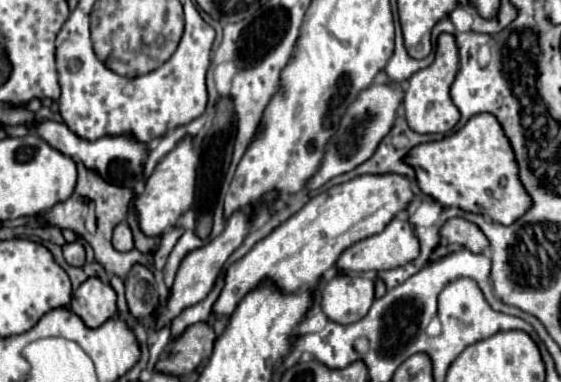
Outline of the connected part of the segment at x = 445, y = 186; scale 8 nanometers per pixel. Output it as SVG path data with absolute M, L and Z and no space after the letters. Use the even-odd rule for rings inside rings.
M490 113L474 115L462 129L456 133L440 139L430 141L414 147L410 153L410 167L416 171L416 183L420 191L428 197L432 197L442 207L458 207L466 213L488 213L492 221L498 221L502 225L512 225L518 217L522 217L530 207L530 197L524 191L524 187L518 181L518 167L514 163L514 153L508 143L508 139L502 133L500 123Z

